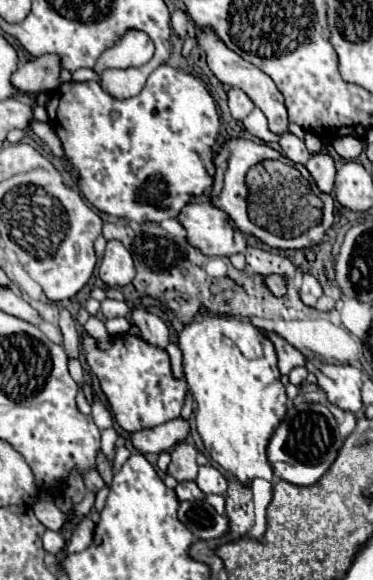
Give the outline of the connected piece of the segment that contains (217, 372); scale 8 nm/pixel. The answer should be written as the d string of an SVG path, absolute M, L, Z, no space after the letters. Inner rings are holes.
M205 311L203 315L203 321L185 325L177 341L183 351L183 373L197 401L197 431L211 459L239 483L251 487L257 477L273 483L267 445L287 413L287 395L279 381L273 345L253 325L225 321Z

